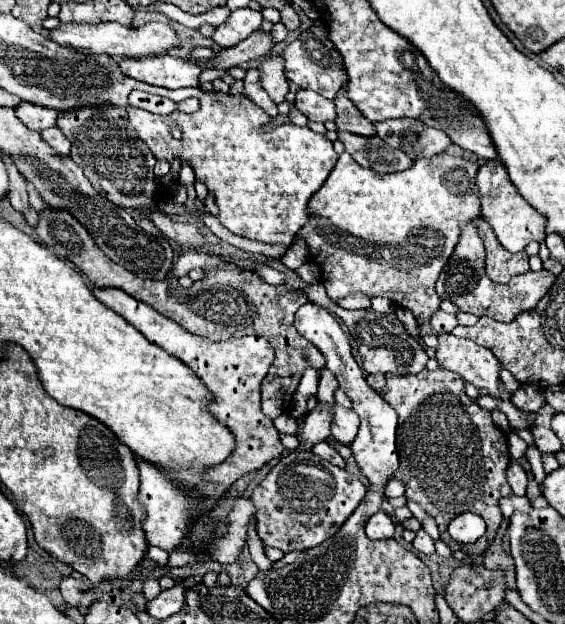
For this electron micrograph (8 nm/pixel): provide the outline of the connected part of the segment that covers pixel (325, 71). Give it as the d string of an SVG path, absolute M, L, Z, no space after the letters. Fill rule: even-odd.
M314 24L310 30L302 32L300 38L294 40L284 50L284 60L286 60L286 72L288 72L290 82L294 82L298 88L314 90L314 92L322 94L328 100L334 100L336 92L346 82L346 72L342 70L340 54L332 46L330 40L324 40L324 32L322 32L322 28L318 24Z

